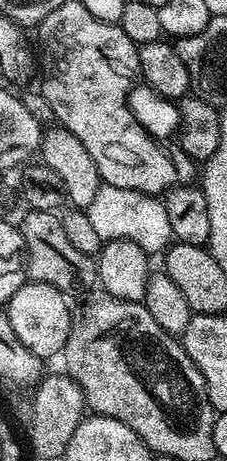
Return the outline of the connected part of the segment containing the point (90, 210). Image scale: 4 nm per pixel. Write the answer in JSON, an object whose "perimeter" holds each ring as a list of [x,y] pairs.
{"perimeter":[[[103,185],[96,198],[86,209],[89,221],[103,242],[108,240],[136,241],[147,254],[161,253],[169,247],[173,234],[167,210],[159,197],[144,195],[140,191]]]}

